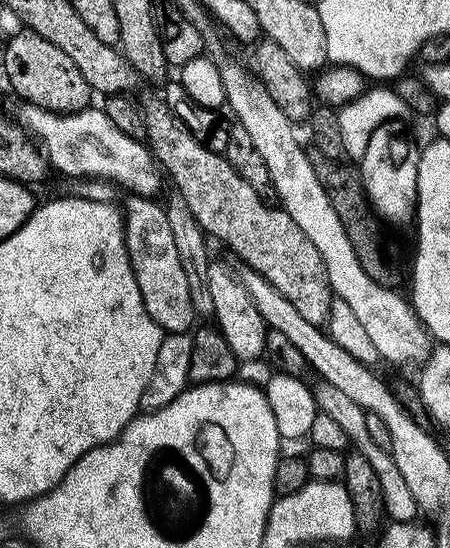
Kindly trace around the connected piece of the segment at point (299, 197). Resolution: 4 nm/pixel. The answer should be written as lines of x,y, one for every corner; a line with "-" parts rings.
221,65
222,84
226,88
227,105
236,113
235,121
246,132
250,132
266,169
270,172
272,189
279,205
288,213
290,220
306,232
306,237
318,248
318,256
322,256
322,264
326,264
326,276
330,280
333,295
350,304
368,333
374,348
378,348
381,359
386,363
404,366
407,362
423,364
428,361
430,353
430,335
417,316
415,308
407,297
399,293
399,289
383,286
362,269
358,261
358,252
350,245
350,236
346,236
346,228
342,228
342,220
338,220
338,212
334,212
334,204
330,204
330,196
326,196
326,188
322,188
322,180
318,180
318,172
314,172
309,151
300,147
296,139
297,127
270,100
270,96
254,80
247,69
240,66

